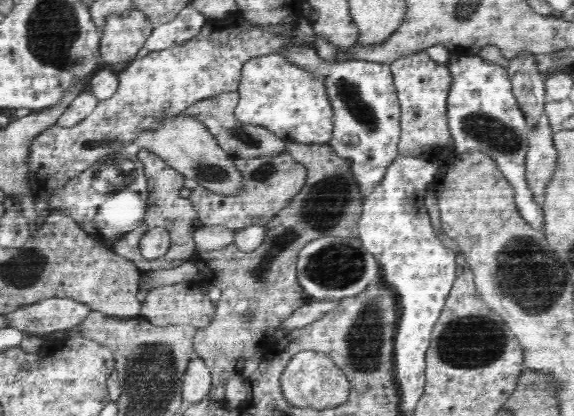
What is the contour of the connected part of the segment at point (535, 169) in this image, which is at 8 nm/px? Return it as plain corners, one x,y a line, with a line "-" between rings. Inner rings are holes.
544,114
537,128
529,131
527,137
529,150
525,159
526,182
533,194
534,202
537,202
540,208
544,206
546,186
550,184
557,164
558,152
554,146
554,133
548,117

